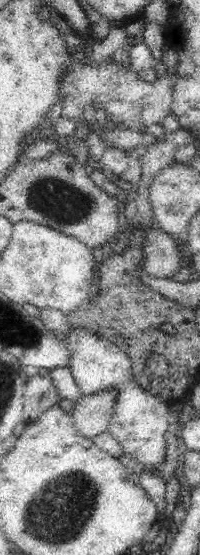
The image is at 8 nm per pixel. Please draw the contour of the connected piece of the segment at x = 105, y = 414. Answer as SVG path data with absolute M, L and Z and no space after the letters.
M111 387L79 399L73 413L75 430L87 438L108 432L117 394L119 389Z

